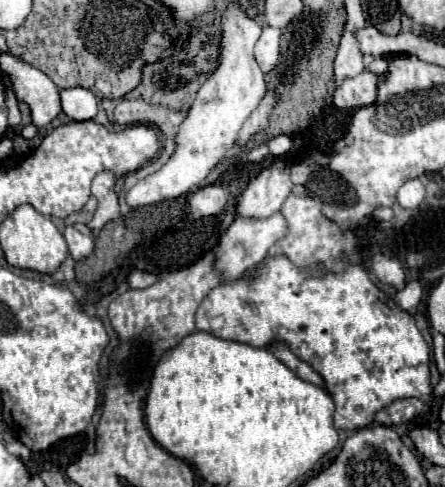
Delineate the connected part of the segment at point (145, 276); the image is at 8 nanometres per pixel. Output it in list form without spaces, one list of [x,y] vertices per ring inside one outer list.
[[[134,271],[130,275],[130,279],[128,279],[128,283],[130,283],[132,289],[146,289],[146,287],[154,285],[156,281],[158,281],[158,275],[148,273],[148,271]]]

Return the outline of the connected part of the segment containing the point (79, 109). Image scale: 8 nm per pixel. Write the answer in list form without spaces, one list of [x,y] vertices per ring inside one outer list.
[[[82,87],[62,89],[60,101],[62,101],[62,111],[72,121],[88,121],[88,119],[94,119],[98,113],[96,97],[88,89],[82,89]]]

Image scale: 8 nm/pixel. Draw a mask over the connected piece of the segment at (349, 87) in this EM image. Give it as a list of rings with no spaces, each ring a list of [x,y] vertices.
[[[362,71],[362,75],[354,79],[346,79],[342,87],[334,91],[334,105],[340,109],[360,109],[376,99],[376,87],[378,87],[378,77]]]

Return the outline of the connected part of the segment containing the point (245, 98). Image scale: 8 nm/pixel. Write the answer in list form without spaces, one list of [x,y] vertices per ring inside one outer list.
[[[238,3],[228,7],[222,19],[222,63],[218,65],[218,71],[214,71],[214,75],[210,75],[210,79],[206,79],[200,87],[186,119],[176,133],[176,149],[172,157],[156,173],[138,181],[126,193],[126,203],[130,207],[154,205],[198,189],[208,173],[224,159],[226,151],[238,145],[238,131],[266,95],[264,75],[258,71],[252,51],[260,33],[260,25],[250,19],[244,9],[238,7]]]

